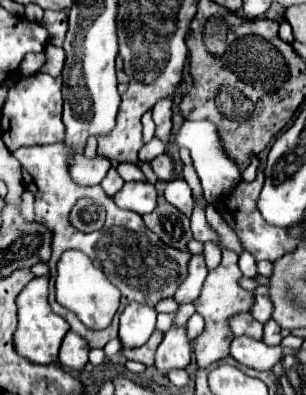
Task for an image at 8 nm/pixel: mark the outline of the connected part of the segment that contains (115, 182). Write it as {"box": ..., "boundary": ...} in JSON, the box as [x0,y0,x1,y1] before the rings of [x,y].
{"box":[100,167,124,197],"boundary":[[[110,167],[106,179],[104,179],[100,185],[102,185],[102,189],[112,197],[116,191],[120,191],[120,187],[124,185],[124,179],[118,175],[118,171],[116,171],[114,167]]]}

